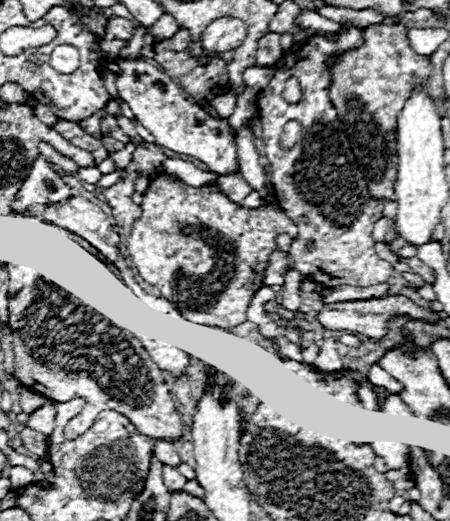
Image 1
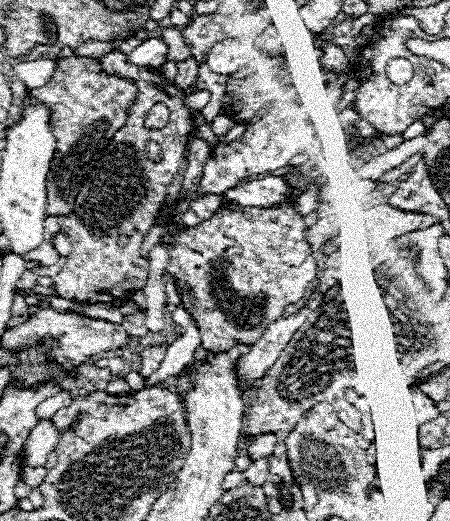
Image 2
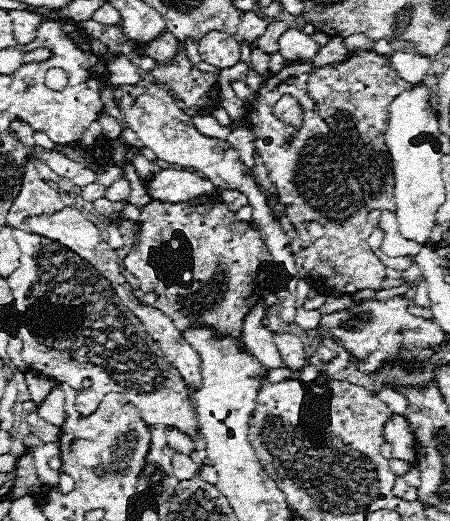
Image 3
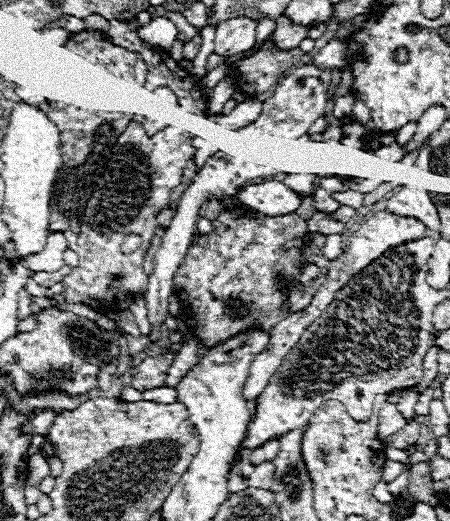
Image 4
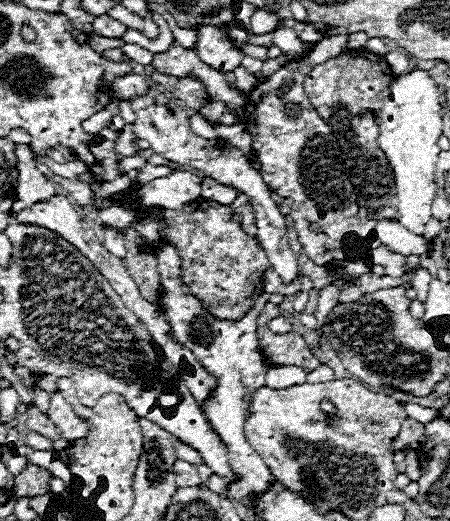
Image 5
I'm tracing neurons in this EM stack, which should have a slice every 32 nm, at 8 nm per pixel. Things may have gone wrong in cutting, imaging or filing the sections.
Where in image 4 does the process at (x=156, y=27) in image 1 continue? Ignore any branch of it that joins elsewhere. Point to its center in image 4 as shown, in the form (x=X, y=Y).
(x=288, y=36)

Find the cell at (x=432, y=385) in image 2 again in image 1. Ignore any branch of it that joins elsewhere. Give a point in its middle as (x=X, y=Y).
(x=29, y=400)

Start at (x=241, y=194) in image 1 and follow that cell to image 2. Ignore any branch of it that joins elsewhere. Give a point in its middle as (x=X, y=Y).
(x=205, y=207)

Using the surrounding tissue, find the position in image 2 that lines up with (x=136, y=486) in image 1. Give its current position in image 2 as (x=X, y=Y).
(x=296, y=477)

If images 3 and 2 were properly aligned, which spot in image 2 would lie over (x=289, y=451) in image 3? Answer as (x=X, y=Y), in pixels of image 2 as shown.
(x=147, y=460)

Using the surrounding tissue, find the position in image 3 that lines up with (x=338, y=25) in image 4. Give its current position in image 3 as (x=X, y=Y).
(x=117, y=48)

